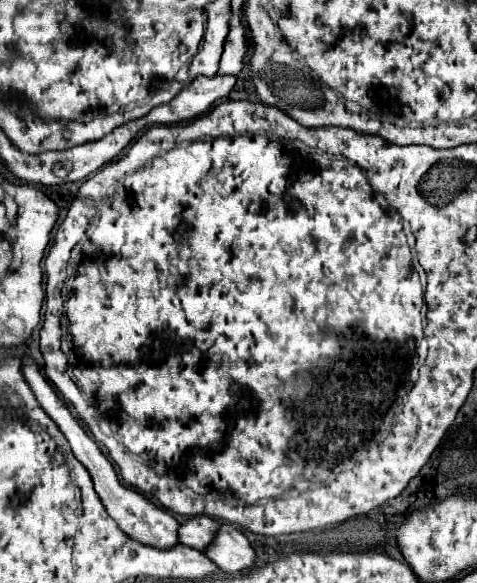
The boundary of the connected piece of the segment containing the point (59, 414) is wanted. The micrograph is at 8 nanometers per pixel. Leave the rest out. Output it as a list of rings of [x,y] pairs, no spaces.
[[[24,356],[22,358],[22,374],[28,382],[28,386],[32,388],[38,404],[48,412],[48,416],[58,424],[58,428],[62,430],[62,434],[68,438],[70,446],[72,446],[72,452],[74,456],[82,462],[82,466],[86,466],[86,470],[90,472],[92,476],[92,482],[94,482],[94,490],[96,494],[100,496],[102,504],[106,506],[108,514],[118,522],[118,526],[134,540],[138,542],[146,542],[150,546],[156,546],[156,548],[170,548],[174,542],[178,542],[178,522],[174,520],[174,516],[170,516],[166,510],[158,508],[156,504],[152,504],[146,496],[138,494],[136,490],[132,488],[126,488],[124,484],[120,484],[118,476],[116,476],[116,470],[112,468],[110,460],[100,452],[98,444],[88,436],[88,432],[82,428],[82,424],[72,416],[72,412],[68,410],[68,406],[58,398],[58,394],[54,392],[52,384],[42,376],[40,372],[40,366],[36,364],[36,360]]]

